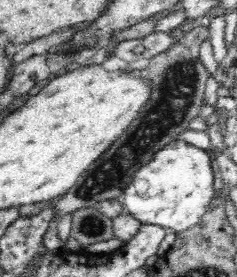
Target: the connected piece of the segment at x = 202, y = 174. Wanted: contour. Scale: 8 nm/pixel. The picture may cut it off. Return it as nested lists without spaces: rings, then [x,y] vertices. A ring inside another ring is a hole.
[[[173,139],[135,172],[116,202],[121,211],[131,214],[142,224],[172,229],[176,233],[190,229],[199,223],[214,198],[211,162],[209,150]]]

